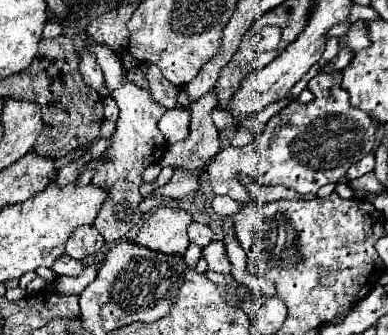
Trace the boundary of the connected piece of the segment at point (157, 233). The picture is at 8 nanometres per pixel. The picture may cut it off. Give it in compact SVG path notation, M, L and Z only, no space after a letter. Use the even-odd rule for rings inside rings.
M158 207L140 227L134 243L150 247L162 253L184 253L190 245L186 227L192 223L192 215L182 209Z

